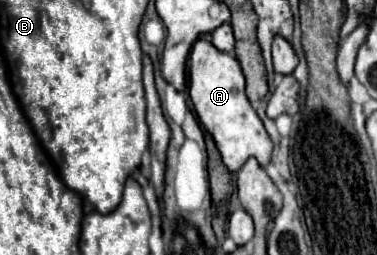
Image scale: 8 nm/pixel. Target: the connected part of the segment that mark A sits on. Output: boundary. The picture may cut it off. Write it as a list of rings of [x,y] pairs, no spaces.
[[[197,40],[189,56],[189,98],[199,122],[213,136],[229,172],[237,172],[251,156],[257,158],[259,166],[269,164],[273,142],[245,96],[245,78],[235,56],[219,52],[207,40]]]

